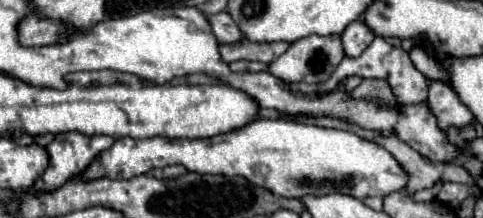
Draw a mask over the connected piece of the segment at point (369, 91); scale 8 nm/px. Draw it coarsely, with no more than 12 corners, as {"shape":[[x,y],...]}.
{"shape":[[364,79],[352,97],[396,105],[388,81]]}

